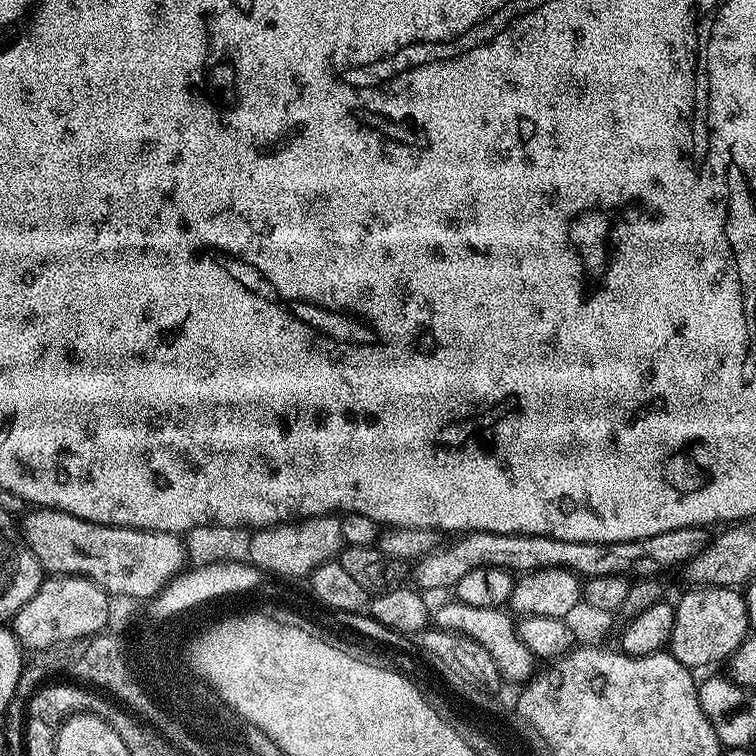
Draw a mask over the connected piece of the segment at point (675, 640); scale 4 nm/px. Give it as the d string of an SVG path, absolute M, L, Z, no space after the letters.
M692 586L692 589L680 601L675 601L674 607L676 613L674 614L674 630L670 641L670 654L678 662L685 664L687 668L699 670L699 668L708 668L711 664L720 664L723 660L725 663L744 645L750 635L746 602L737 589Z

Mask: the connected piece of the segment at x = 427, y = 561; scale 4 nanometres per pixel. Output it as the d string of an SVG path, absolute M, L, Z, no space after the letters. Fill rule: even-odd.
M703 527L679 528L678 530L666 530L666 534L654 534L645 540L631 540L630 542L566 542L562 538L550 538L549 536L519 536L518 534L498 534L497 532L470 532L455 537L453 544L441 543L432 552L415 561L411 583L421 593L436 592L439 588L455 589L458 578L470 574L470 570L479 568L504 568L513 574L527 574L546 570L547 568L566 568L581 577L593 576L622 576L631 573L631 568L640 568L644 560L649 560L656 568L672 568L675 564L687 565L702 549L707 546L710 536Z

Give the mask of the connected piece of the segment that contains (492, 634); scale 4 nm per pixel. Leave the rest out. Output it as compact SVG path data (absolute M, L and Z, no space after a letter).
M449 598L445 604L440 604L437 608L435 605L431 609L430 620L441 632L457 632L460 636L474 638L480 646L489 651L505 681L527 682L537 671L538 661L530 654L530 650L526 650L526 646L522 646L522 638L518 638L516 633L516 624L506 613L504 608L470 606L461 600Z

